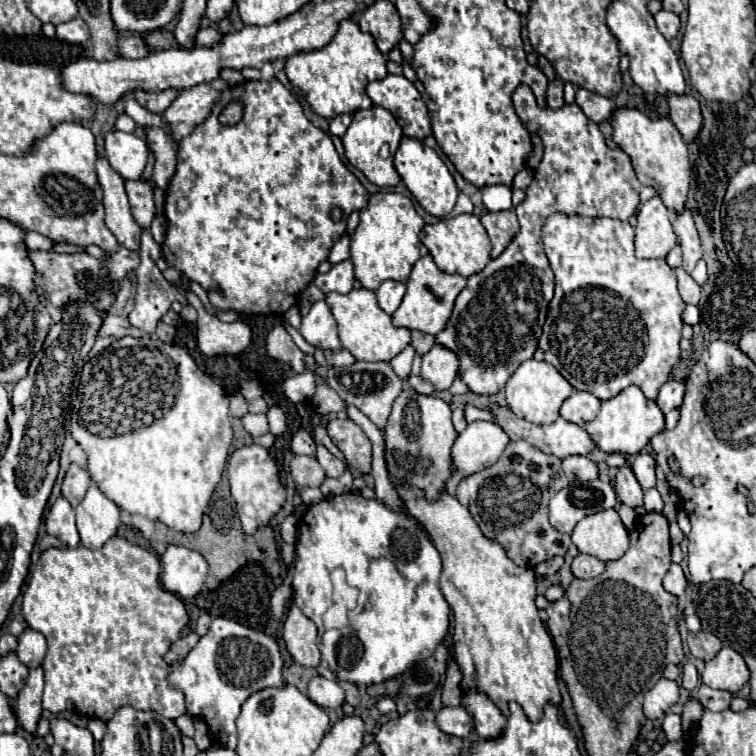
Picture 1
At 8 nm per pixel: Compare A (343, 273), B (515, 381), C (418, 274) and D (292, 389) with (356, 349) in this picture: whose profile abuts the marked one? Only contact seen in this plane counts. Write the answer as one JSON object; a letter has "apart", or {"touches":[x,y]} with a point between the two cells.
{"A":{"touches":[340,293]},"B":"apart","C":{"touches":[398,326]},"D":"apart"}

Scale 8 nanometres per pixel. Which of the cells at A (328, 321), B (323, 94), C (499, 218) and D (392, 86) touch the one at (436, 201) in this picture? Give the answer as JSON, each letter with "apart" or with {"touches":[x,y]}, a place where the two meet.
{"A":"apart","B":"apart","C":"apart","D":{"touches":[412,138]}}

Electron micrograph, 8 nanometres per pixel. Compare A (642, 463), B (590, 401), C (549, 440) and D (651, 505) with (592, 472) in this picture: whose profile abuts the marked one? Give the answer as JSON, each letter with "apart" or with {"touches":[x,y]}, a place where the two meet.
{"A":"apart","B":"apart","C":{"touches":[574,454]},"D":"apart"}

